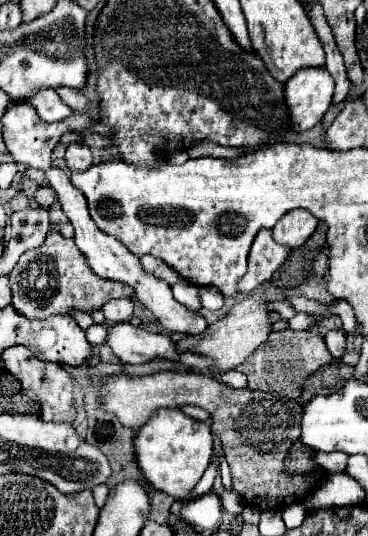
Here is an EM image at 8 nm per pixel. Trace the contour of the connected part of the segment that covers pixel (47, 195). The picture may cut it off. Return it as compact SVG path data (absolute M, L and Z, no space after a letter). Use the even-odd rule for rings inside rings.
M41 185L41 187L35 191L35 201L37 201L39 205L45 205L45 207L49 207L49 205L54 202L56 196L56 193L49 185Z

